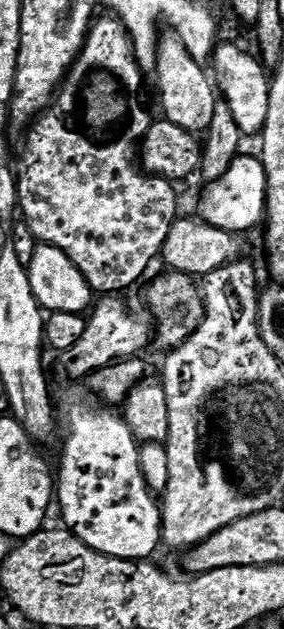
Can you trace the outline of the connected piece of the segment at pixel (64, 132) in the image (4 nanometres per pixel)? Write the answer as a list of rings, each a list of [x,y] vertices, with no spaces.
[[[98,17],[93,25],[89,27],[89,37],[85,39],[85,46],[81,50],[81,55],[75,60],[75,64],[69,70],[69,75],[61,83],[53,105],[33,123],[28,131],[25,142],[25,163],[21,166],[21,174],[16,175],[17,201],[19,210],[23,216],[23,222],[29,226],[30,232],[34,235],[38,243],[54,246],[61,249],[86,278],[93,292],[101,296],[117,296],[128,286],[133,286],[149,270],[149,265],[153,261],[162,257],[164,242],[167,240],[169,229],[178,220],[177,213],[177,190],[178,187],[170,182],[168,178],[150,176],[141,169],[137,161],[139,158],[139,147],[143,139],[147,136],[149,129],[153,127],[155,115],[149,111],[149,102],[145,99],[145,78],[146,75],[141,69],[141,64],[137,60],[137,52],[133,48],[133,41],[129,39],[129,31],[116,17]]]

